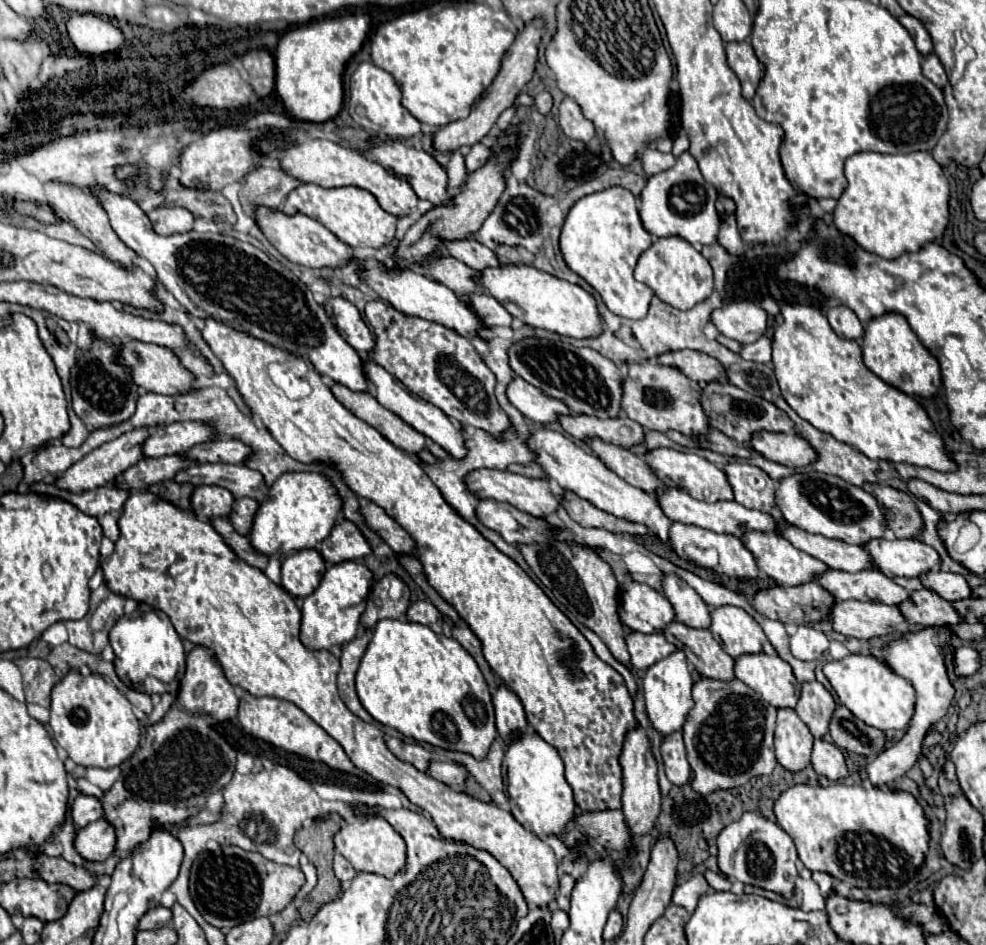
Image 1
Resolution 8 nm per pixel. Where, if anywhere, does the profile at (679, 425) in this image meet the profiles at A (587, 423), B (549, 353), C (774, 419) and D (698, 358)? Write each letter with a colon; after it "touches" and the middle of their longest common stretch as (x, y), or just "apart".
A: touches (634, 420)
B: touches (622, 392)
C: touches (703, 408)
D: touches (680, 371)

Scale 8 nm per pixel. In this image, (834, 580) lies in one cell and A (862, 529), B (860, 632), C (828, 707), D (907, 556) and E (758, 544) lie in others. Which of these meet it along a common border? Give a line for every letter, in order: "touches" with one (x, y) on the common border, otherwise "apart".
A: apart
B: touches (868, 601)
C: apart
D: touches (884, 573)
E: touches (822, 573)

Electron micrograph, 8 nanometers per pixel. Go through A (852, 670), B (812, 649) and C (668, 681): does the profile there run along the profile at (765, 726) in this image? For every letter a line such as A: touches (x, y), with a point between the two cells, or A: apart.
A: apart
B: apart
C: touches (691, 708)

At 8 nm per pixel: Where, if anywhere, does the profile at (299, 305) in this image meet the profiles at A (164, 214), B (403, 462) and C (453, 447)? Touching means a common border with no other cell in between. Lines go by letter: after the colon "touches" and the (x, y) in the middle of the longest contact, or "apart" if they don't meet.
A: touches (161, 234)
B: touches (266, 342)
C: touches (367, 376)

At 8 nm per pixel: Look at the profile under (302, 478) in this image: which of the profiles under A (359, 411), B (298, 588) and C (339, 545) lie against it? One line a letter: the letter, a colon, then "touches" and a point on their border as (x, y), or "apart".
A: apart
B: touches (299, 549)
C: touches (329, 532)

